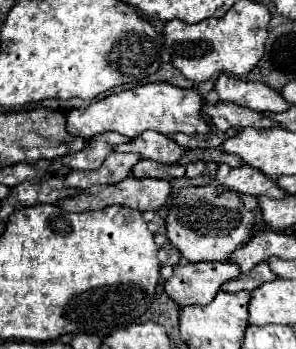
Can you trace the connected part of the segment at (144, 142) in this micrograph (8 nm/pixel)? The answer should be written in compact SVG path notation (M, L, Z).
M147 132L139 138L133 138L129 144L117 146L117 152L135 152L143 158L161 162L161 164L177 164L179 158L187 152L185 148L177 146L169 136L159 132Z

